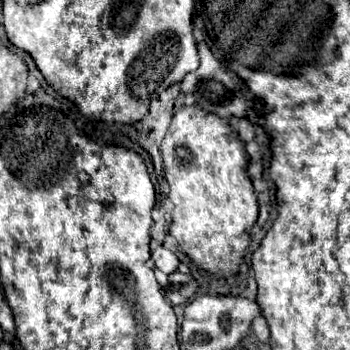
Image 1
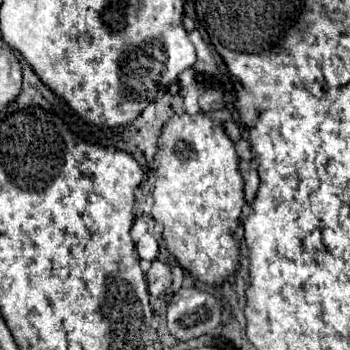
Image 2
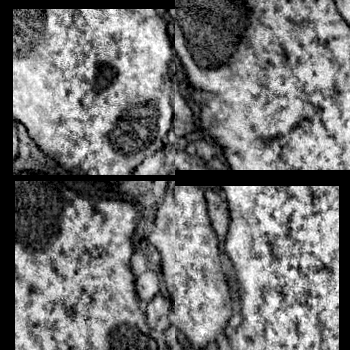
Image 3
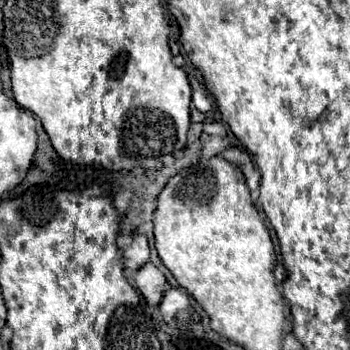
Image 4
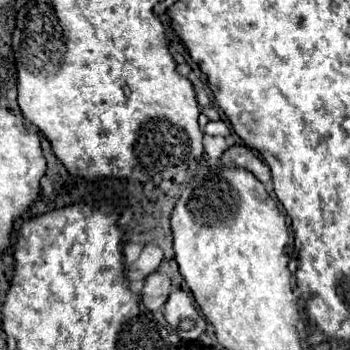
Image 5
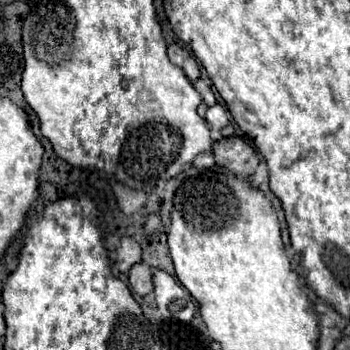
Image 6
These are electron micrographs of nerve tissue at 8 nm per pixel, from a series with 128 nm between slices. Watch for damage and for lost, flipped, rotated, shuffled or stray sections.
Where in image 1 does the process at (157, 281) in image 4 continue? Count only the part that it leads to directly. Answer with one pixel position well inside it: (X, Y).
(182, 287)

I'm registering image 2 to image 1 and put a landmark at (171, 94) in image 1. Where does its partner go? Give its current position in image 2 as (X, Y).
(169, 82)

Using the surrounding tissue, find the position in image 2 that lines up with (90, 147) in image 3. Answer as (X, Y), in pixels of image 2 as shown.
(91, 103)

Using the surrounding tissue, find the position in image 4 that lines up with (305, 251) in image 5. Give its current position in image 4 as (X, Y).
(289, 251)

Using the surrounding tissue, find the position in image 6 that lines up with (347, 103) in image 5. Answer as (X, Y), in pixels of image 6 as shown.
(347, 98)

